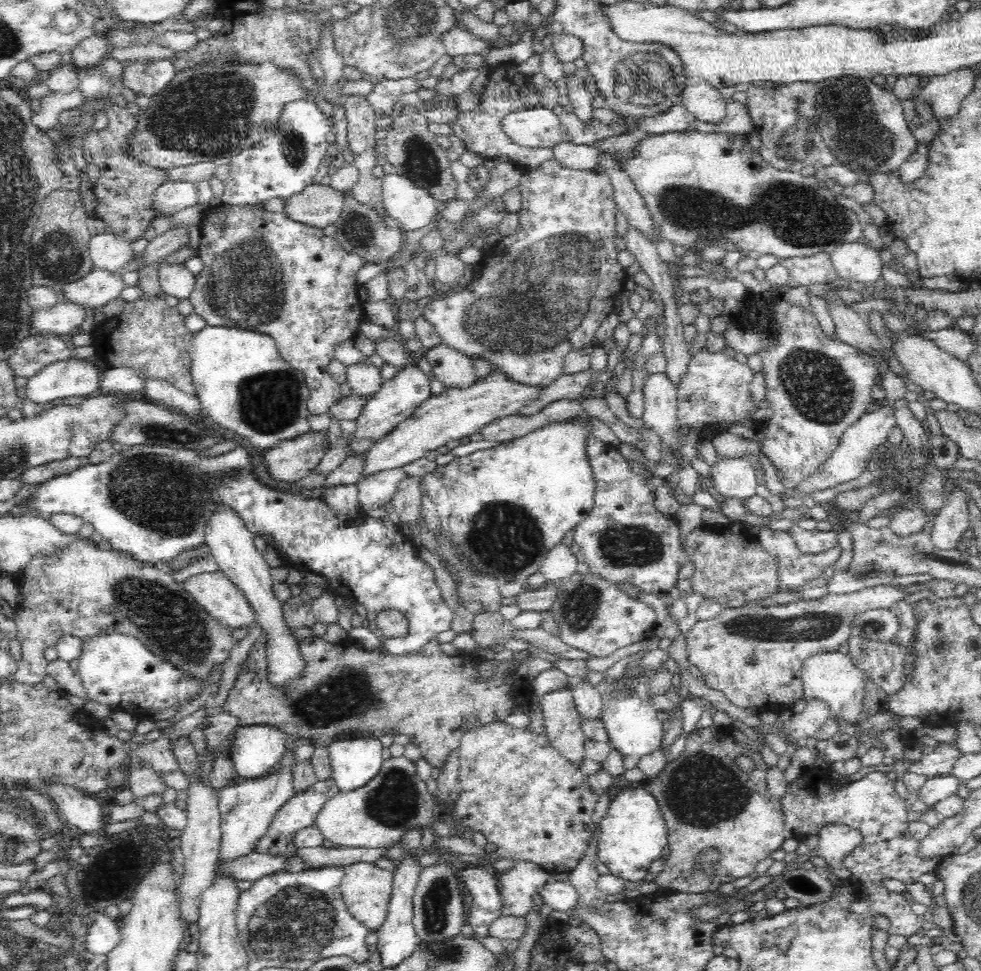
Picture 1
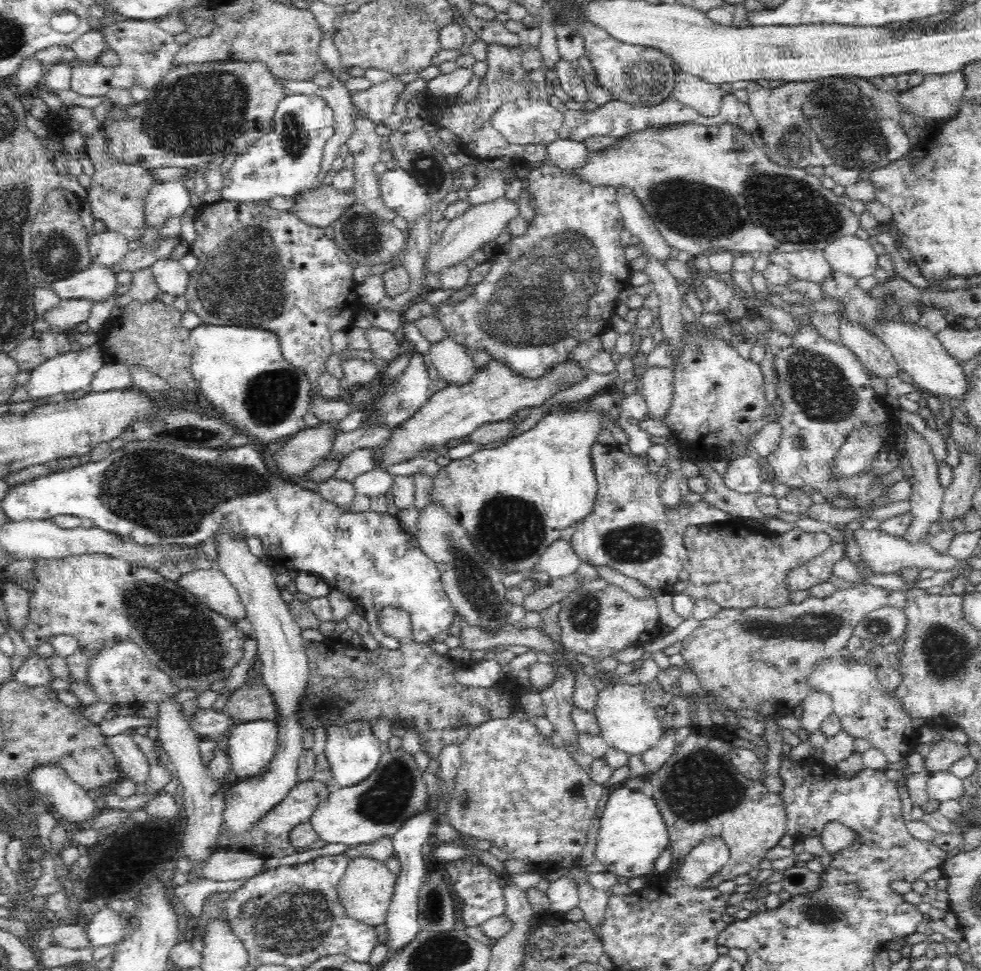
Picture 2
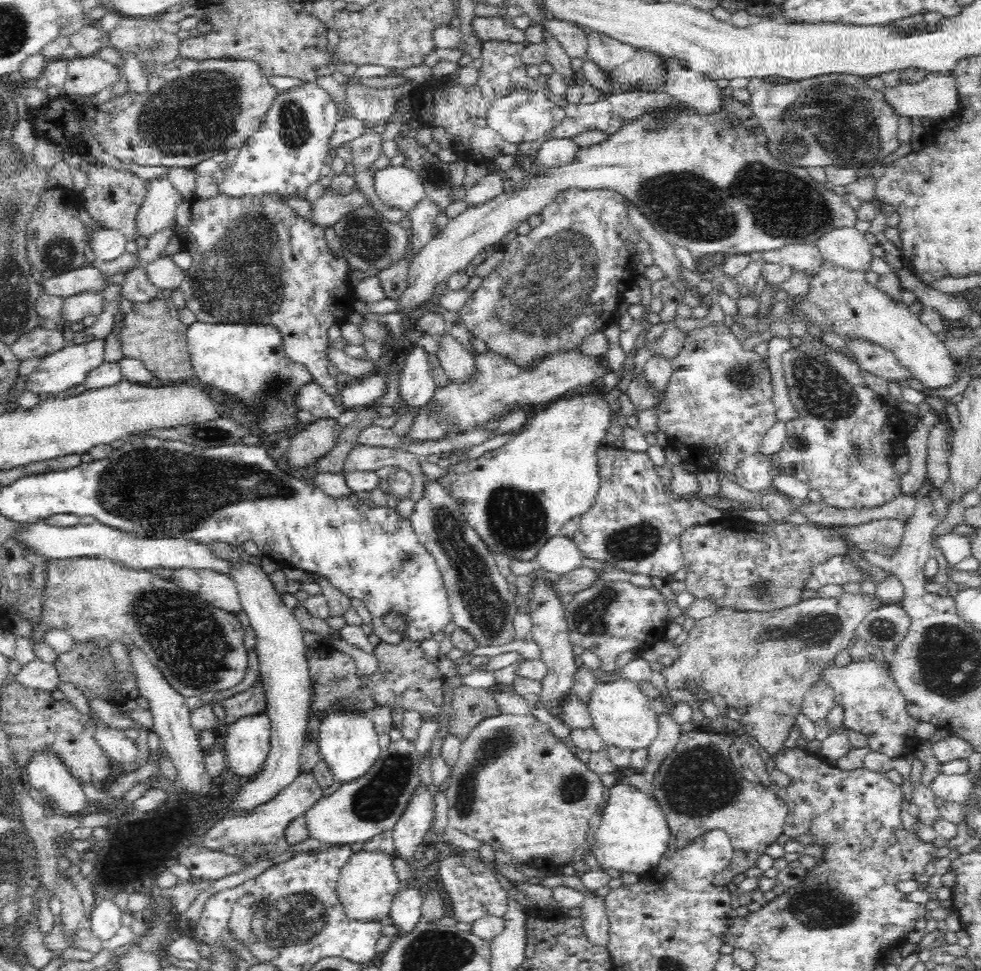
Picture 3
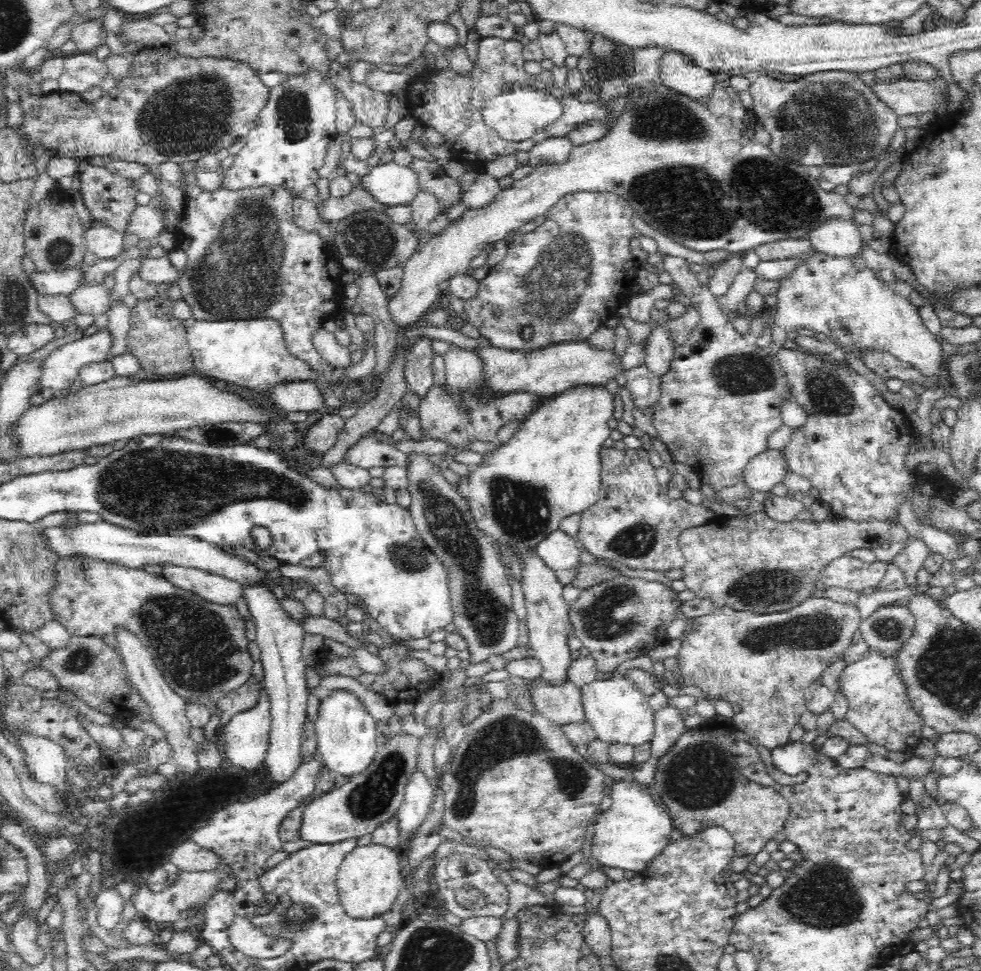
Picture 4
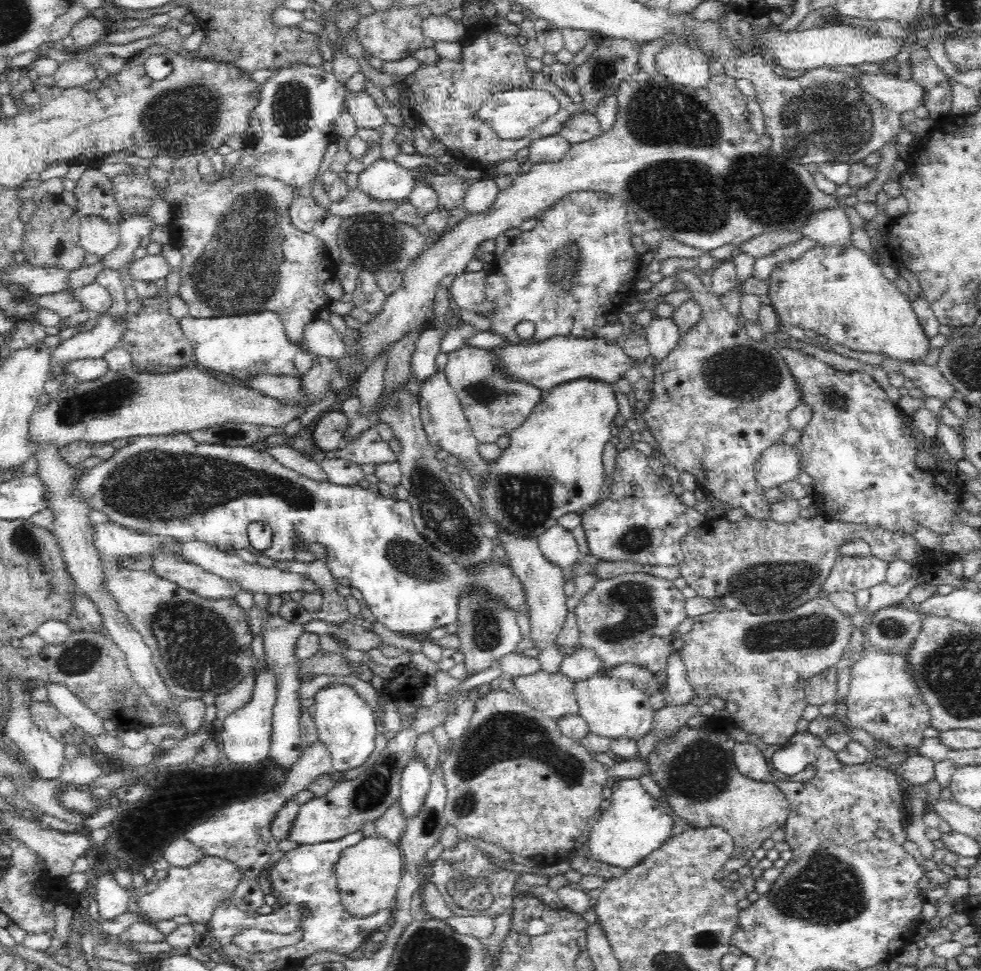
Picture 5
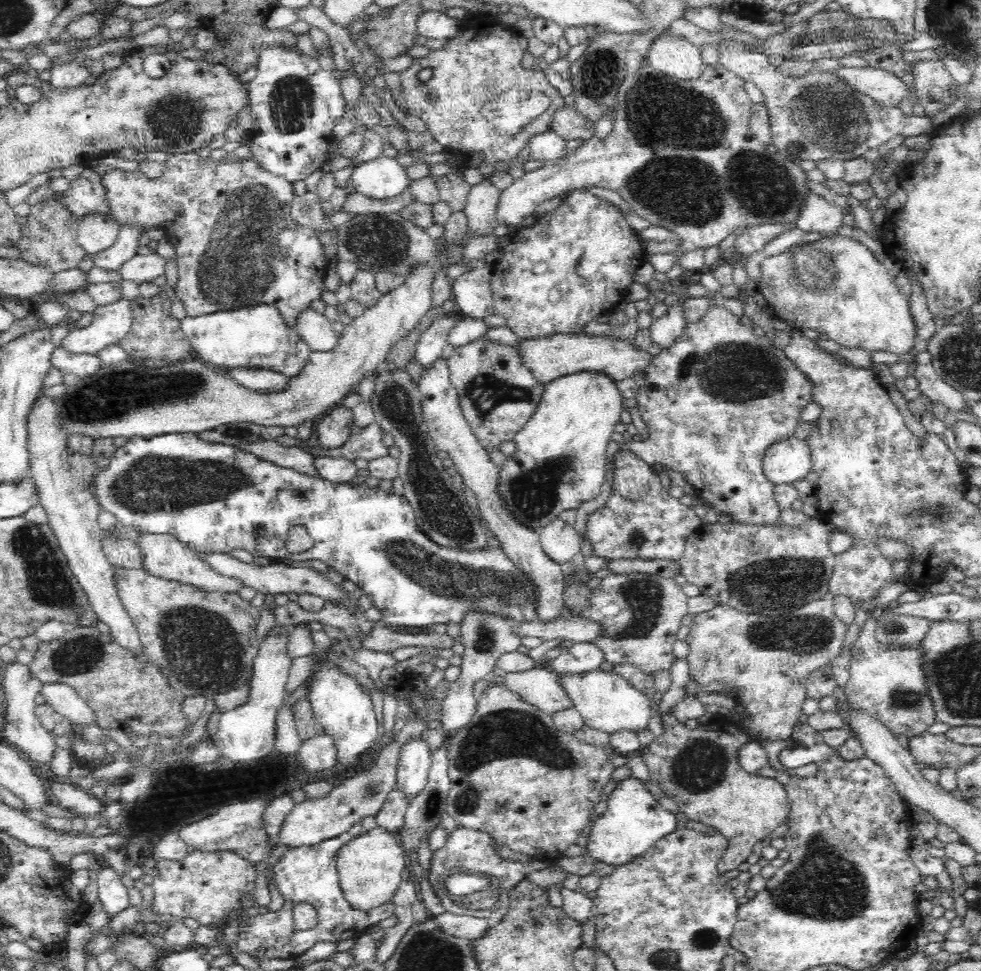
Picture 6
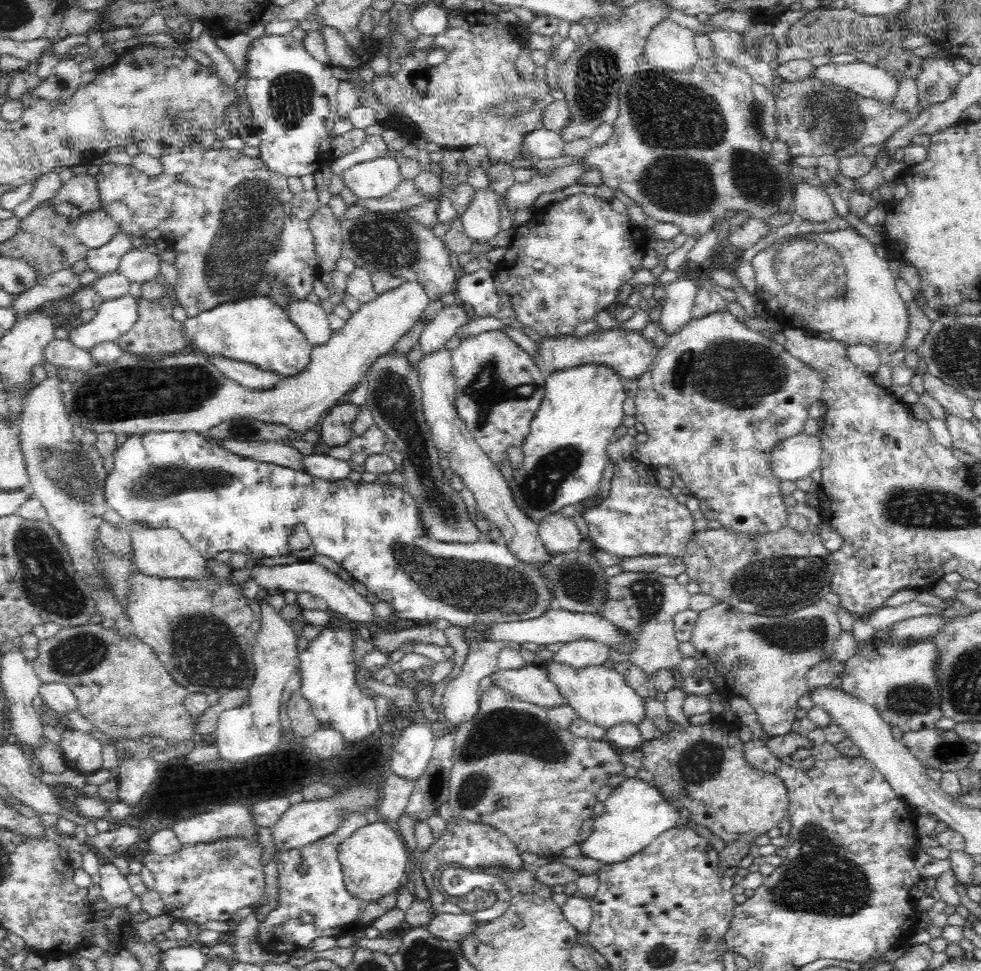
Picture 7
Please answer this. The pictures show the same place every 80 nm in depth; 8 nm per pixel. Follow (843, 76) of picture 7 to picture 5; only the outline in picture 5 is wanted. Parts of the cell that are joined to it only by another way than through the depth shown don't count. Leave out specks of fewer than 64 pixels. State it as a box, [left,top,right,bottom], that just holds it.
[855,73,924,116]

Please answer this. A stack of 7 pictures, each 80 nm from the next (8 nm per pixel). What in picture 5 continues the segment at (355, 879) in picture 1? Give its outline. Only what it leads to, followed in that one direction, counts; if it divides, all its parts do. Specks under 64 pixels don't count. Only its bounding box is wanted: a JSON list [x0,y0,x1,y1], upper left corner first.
[335,837,402,918]

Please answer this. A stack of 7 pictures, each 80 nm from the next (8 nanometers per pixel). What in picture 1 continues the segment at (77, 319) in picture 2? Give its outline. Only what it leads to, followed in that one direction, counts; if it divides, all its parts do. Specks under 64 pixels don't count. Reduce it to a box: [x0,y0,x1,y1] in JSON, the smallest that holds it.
[30,302,87,338]

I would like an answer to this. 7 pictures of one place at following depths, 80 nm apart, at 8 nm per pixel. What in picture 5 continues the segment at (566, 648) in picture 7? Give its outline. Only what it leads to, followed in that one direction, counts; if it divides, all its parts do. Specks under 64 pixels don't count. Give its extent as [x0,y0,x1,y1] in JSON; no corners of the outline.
[560,648,600,682]

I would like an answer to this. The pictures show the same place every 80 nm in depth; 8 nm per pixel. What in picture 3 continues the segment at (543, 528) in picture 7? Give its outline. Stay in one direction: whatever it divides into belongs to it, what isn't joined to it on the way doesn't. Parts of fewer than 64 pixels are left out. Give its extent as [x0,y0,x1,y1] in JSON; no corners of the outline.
[536,533,582,576]

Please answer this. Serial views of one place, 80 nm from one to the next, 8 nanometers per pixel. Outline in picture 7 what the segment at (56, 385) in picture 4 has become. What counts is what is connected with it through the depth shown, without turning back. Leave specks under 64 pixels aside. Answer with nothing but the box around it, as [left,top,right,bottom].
[67,293,137,351]

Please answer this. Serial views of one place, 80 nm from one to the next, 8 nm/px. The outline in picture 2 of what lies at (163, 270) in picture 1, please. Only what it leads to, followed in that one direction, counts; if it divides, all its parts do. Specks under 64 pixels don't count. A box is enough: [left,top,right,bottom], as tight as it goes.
[152,258,190,296]

